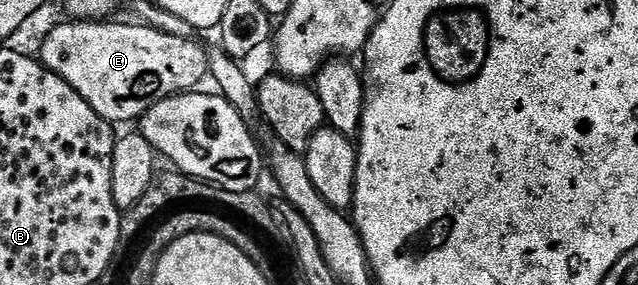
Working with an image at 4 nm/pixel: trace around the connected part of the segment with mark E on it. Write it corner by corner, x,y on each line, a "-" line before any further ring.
65,20
50,30
42,42
42,65
60,76
79,96
86,101
104,121
137,123
160,100
173,94
193,91
208,74
206,64
207,47
194,38
168,36
145,24
125,26
119,20

